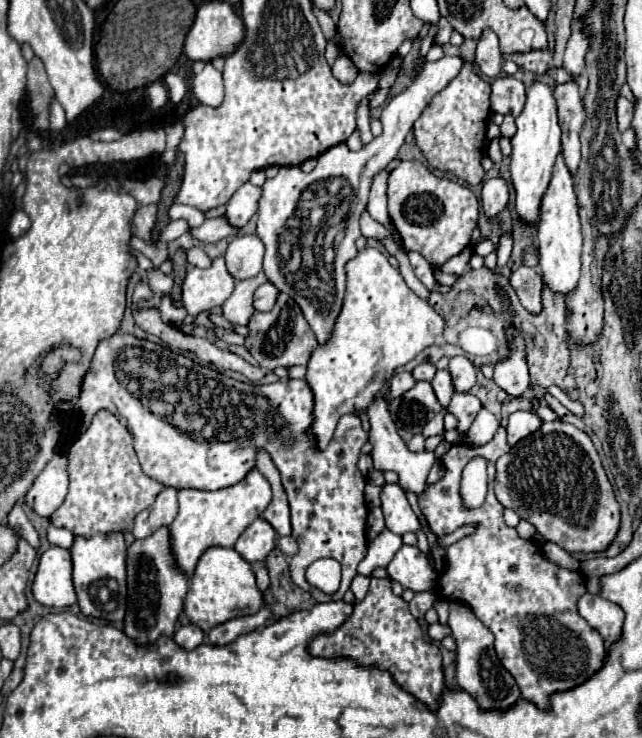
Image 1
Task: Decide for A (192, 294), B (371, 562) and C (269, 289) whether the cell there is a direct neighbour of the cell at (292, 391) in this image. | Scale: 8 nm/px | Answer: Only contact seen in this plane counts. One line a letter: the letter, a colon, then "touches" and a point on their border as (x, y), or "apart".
A: apart
B: touches (362, 559)
C: apart

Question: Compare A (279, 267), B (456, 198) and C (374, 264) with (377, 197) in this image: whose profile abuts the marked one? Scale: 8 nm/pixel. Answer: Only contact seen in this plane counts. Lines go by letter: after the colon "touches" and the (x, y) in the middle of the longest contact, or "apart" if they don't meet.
A: touches (370, 188)
B: touches (387, 202)
C: apart

